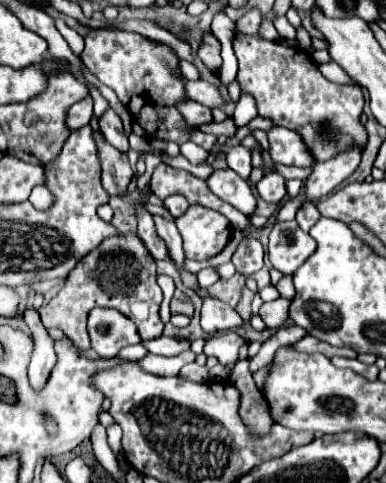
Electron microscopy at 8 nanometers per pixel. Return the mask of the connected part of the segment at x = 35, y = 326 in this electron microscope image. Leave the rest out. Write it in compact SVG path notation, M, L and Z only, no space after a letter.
M24 310L24 322L28 324L32 336L34 336L34 352L32 360L28 364L28 380L34 390L42 390L44 384L48 382L48 376L56 364L56 352L54 352L54 342L48 336L46 328L40 322L38 312Z

